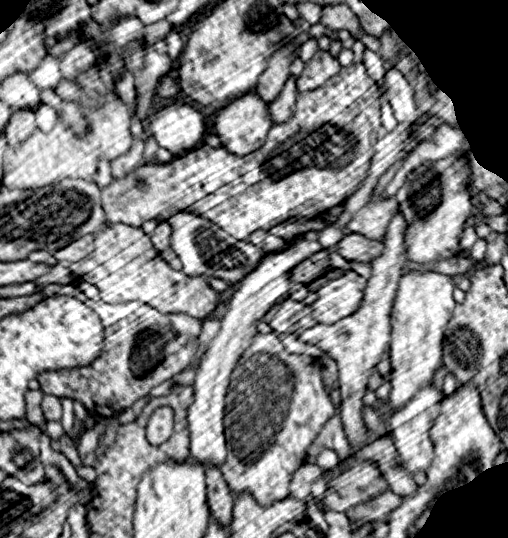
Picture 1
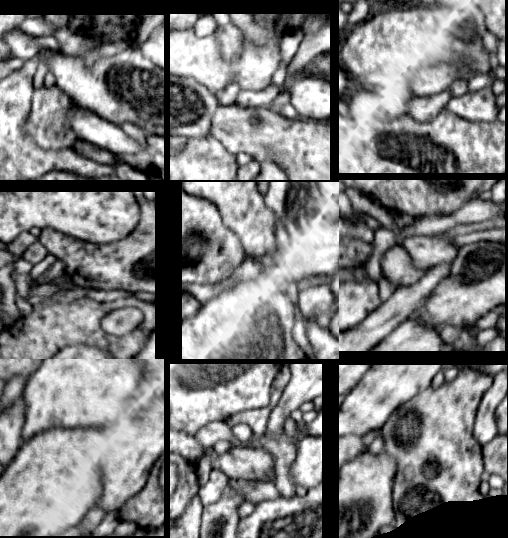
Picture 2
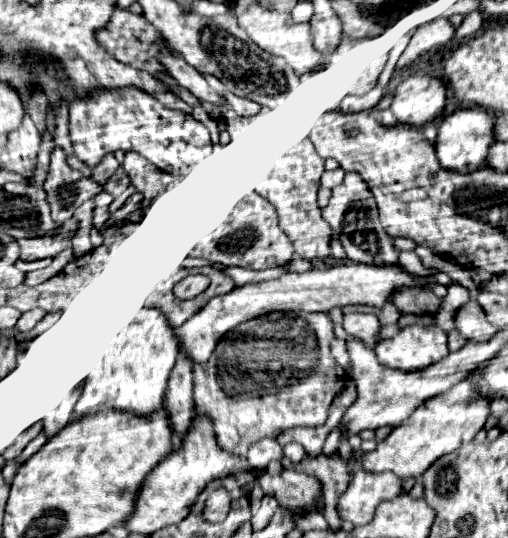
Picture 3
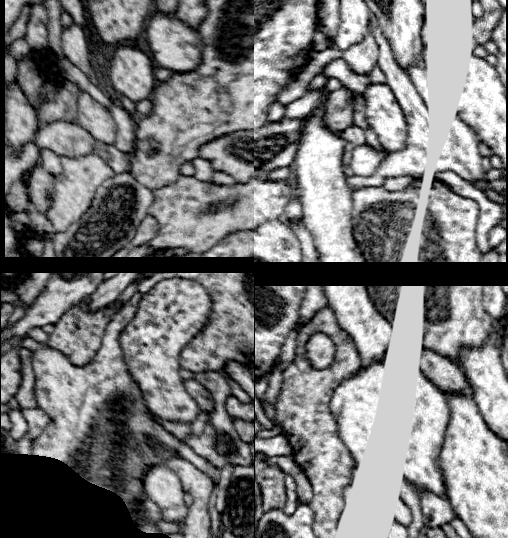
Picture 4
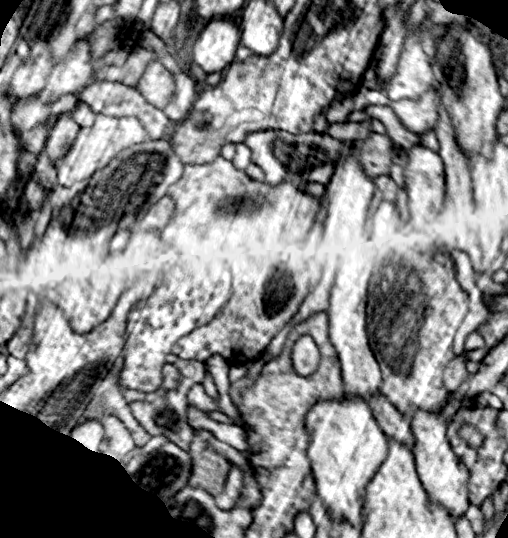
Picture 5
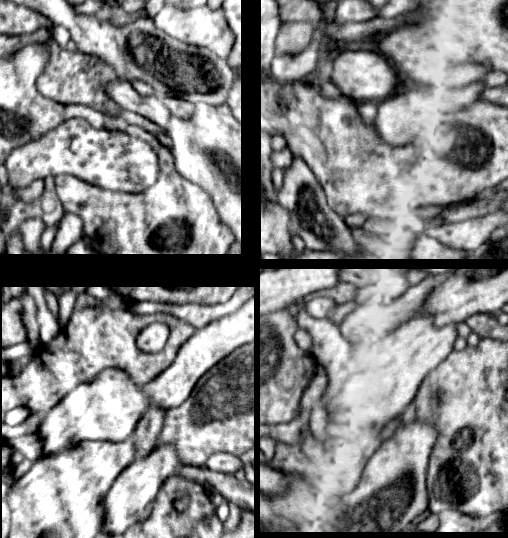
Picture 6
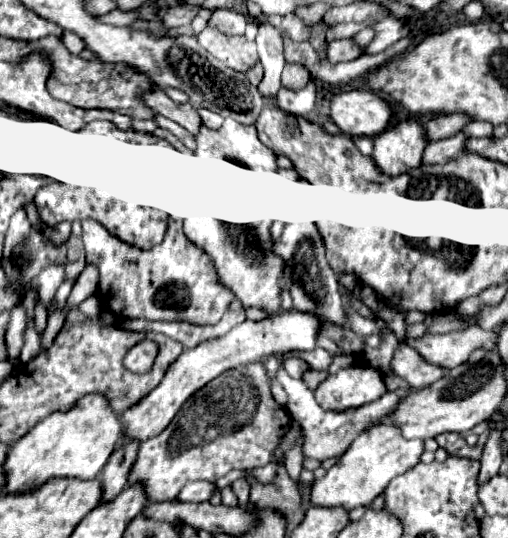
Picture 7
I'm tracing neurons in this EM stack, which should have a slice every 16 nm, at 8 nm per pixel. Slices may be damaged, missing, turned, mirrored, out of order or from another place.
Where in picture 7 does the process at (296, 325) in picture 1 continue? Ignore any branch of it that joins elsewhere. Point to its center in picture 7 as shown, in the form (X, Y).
(295, 366)

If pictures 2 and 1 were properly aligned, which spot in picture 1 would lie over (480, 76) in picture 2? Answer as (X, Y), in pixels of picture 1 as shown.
(305, 46)

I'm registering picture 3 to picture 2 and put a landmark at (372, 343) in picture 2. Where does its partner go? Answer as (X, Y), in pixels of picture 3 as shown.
(430, 394)

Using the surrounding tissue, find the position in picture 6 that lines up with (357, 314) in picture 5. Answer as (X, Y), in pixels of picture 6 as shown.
(212, 355)

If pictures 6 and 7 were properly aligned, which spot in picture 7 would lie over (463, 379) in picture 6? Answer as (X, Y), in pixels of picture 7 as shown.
(429, 490)

